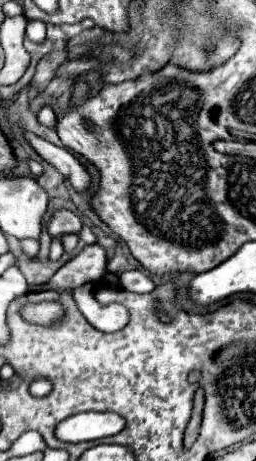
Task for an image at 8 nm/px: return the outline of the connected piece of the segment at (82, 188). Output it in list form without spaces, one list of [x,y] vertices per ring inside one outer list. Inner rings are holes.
[[[31,132],[27,134],[27,140],[31,142],[31,146],[37,150],[37,154],[41,158],[45,158],[49,164],[53,164],[67,180],[71,180],[71,186],[79,194],[87,192],[91,188],[91,182],[93,182],[91,174],[85,168],[85,164],[73,152],[69,152],[63,146],[55,146],[55,144],[51,144],[51,142],[47,142],[47,140],[31,134]]]

